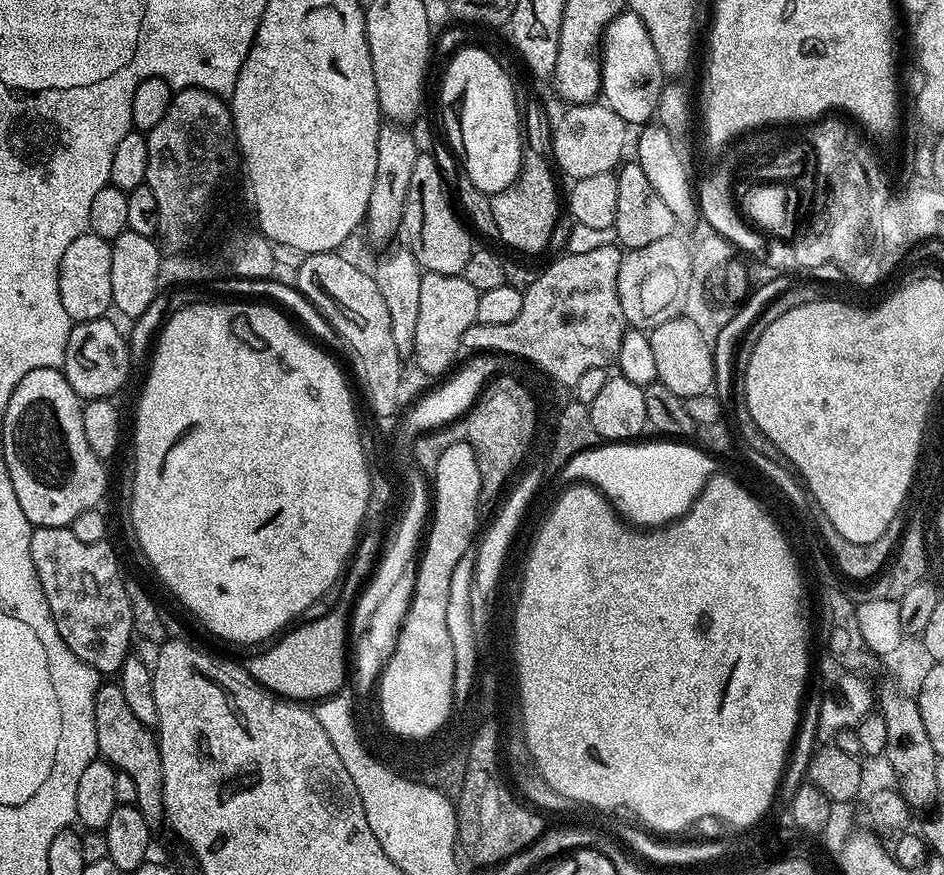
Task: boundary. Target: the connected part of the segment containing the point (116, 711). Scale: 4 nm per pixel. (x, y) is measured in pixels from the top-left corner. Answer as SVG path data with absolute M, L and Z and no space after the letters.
M101 683L96 691L94 706L94 726L96 727L96 750L113 768L130 774L134 781L138 798L135 806L143 816L163 817L164 799L162 798L162 754L153 729L138 722L130 706L122 695L119 683Z

